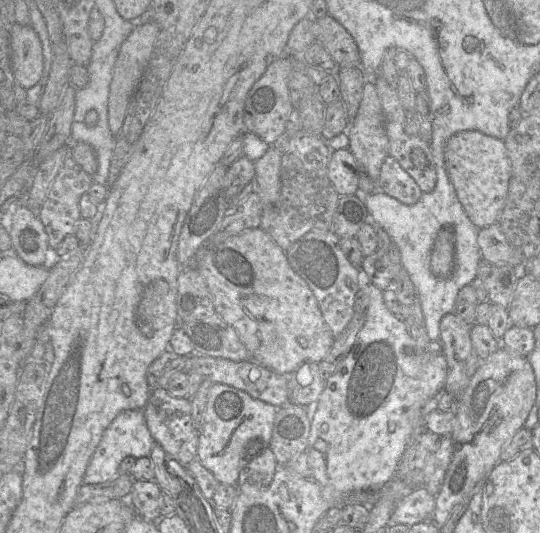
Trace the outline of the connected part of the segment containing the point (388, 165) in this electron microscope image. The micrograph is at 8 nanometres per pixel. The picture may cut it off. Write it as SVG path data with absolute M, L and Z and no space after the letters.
M387 156L382 164L377 185L381 191L408 205L417 203L423 194L414 178L392 156Z

